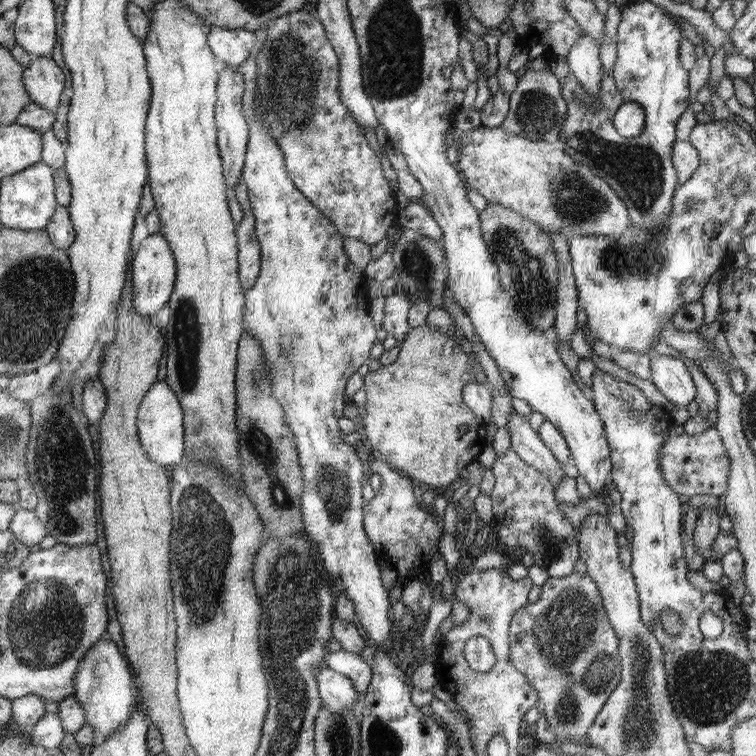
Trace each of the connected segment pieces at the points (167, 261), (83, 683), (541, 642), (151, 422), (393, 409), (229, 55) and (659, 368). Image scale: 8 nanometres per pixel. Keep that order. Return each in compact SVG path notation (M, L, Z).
M159 232L148 236L137 245L136 254L132 257L132 304L135 311L142 316L154 316L158 310L162 310L170 294L175 290L174 286L174 258L170 252L170 245L165 236Z
M110 637L109 640L99 640L83 656L83 661L75 674L75 691L72 696L83 705L87 717L86 725L93 728L94 746L101 744L121 726L127 726L131 720L136 700L134 700L134 690L130 686L130 680L132 680L130 666L122 656L122 652L118 650L116 643L110 641Z
M587 572L584 574L573 574L562 578L550 578L542 586L542 595L537 602L534 604L526 604L524 608L520 608L518 612L514 615L514 622L511 624L511 656L508 660L511 664L519 669L520 673L524 673L527 679L530 681L532 686L536 688L536 692L539 694L541 704L538 706L541 712L544 712L546 720L548 720L550 725L550 730L553 732L561 742L580 742L580 738L584 738L587 735L588 730L590 730L592 723L599 716L599 712L603 710L606 706L607 700L610 698L612 692L620 684L620 671L622 671L619 657L619 636L615 631L615 628L611 625L609 616L606 610L604 610L602 593L599 591L599 586L592 577L588 576Z
M166 381L154 384L142 400L139 414L140 444L145 447L150 461L164 467L182 462L186 451L186 413L182 402Z
M424 323L422 326L411 329L408 336L404 338L399 344L400 351L395 362L388 365L380 365L377 370L370 369L364 376L364 390L366 391L366 414L362 416L360 422L361 431L366 434L368 441L366 446L369 450L378 450L383 459L398 472L405 472L405 475L412 477L412 480L417 480L425 489L432 489L437 491L444 487L449 487L458 477L459 470L466 467L468 464L476 461L478 454L482 452L482 448L486 446L486 423L481 418L478 418L463 401L463 388L469 382L486 382L486 376L480 368L480 364L466 352L462 352L458 348L458 343L454 342L454 338L448 338L447 334L440 333L428 324Z
M210 26L208 44L220 62L239 68L251 58L257 48L259 33L246 29L229 29Z
M651 354L649 380L675 406L688 406L698 394L694 377L684 362L670 355Z

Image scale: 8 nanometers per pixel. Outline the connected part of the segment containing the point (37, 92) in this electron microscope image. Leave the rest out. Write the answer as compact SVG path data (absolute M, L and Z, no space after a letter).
M33 58L30 65L24 69L24 85L31 102L55 113L64 92L66 74L58 67L52 58Z

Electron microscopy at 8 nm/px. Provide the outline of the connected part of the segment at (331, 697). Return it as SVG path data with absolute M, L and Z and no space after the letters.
M322 666L320 670L316 670L316 682L319 684L324 707L335 713L341 713L346 707L353 707L358 702L353 682L332 668Z

